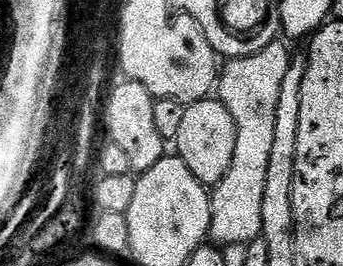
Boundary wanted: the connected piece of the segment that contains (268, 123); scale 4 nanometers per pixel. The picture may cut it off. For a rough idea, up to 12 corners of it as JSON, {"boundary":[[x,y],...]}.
{"boundary":[[277,40],[230,59],[218,101],[235,121],[209,238],[262,235],[277,100],[293,57]]}

